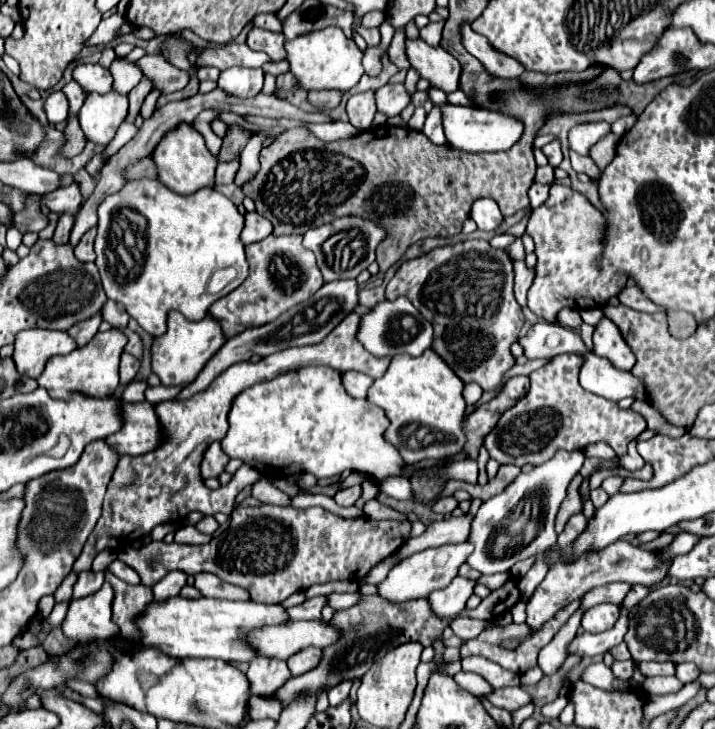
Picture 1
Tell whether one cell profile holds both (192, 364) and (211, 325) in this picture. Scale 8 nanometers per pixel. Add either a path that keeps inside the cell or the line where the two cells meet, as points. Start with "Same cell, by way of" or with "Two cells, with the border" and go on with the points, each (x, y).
Same cell, by way of (192, 363)

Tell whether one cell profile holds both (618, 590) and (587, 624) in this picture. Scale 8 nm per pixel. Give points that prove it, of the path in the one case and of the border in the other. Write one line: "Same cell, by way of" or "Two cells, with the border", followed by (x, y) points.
Two cells, with the border (585, 611), (592, 609), (594, 606), (605, 603), (610, 603), (621, 607)

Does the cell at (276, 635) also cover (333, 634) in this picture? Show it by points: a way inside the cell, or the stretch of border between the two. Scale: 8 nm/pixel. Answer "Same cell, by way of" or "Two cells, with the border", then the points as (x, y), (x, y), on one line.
Same cell, by way of (304, 633)

